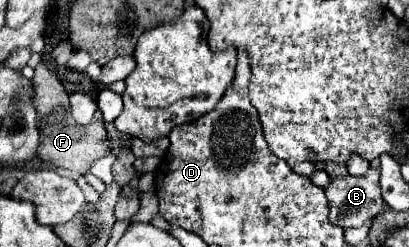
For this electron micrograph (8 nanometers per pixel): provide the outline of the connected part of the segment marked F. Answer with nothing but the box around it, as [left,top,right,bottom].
[33,62,111,174]

